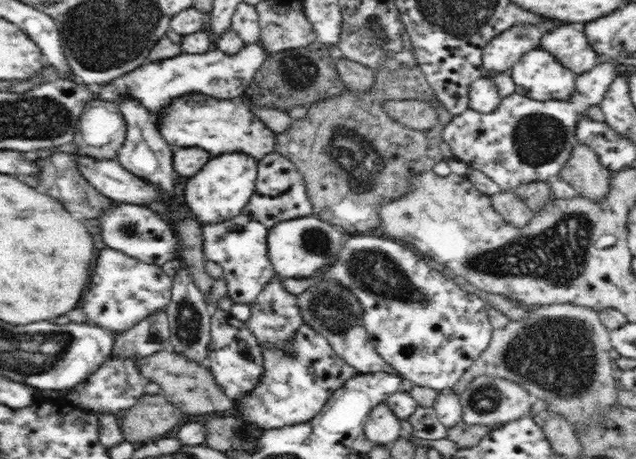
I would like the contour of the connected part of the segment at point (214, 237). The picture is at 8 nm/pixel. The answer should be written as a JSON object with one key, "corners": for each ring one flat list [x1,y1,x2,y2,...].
{"corners":[[243,213,219,225,203,227,205,231,205,256,221,265,228,280,227,294,235,304,253,304,265,291,267,284,276,277,268,257,268,228,260,221,252,220]]}

